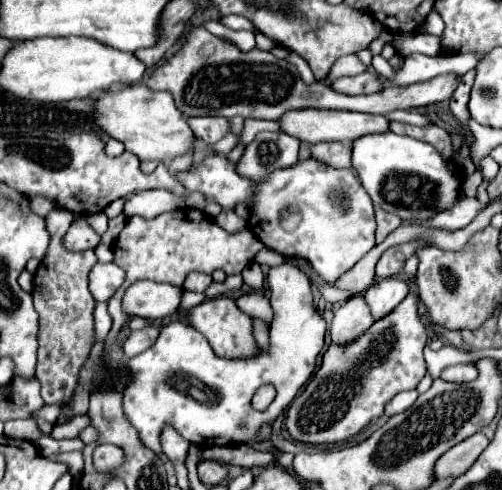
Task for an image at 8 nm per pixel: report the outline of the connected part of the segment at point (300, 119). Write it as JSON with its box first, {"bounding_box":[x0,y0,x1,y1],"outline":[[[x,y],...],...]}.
{"bounding_box":[282,109,390,145],"outline":[[[304,109],[304,111],[288,111],[282,119],[282,129],[310,145],[320,141],[356,141],[360,135],[368,133],[386,133],[390,131],[390,119],[384,115],[372,113],[354,113],[354,111],[332,111],[332,109]]]}

